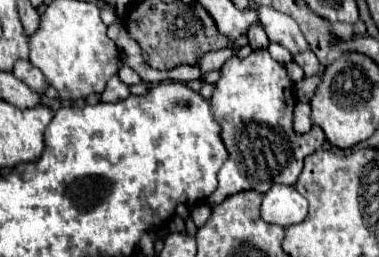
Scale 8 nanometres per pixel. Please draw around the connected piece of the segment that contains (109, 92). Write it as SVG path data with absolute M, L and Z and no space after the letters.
M115 74L113 78L109 78L109 82L107 82L107 86L105 86L103 94L101 94L101 100L103 102L119 102L119 100L123 100L127 96L129 96L129 86L125 86L119 80L119 76Z

